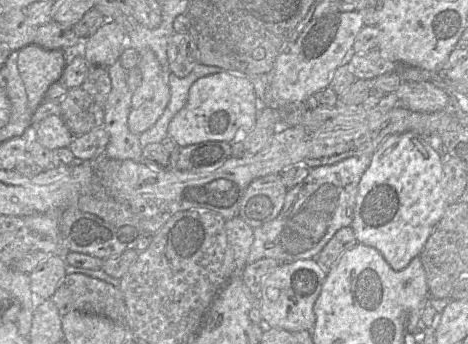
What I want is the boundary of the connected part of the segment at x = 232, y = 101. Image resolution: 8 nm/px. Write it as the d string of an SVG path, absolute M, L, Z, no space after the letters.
M228 72L211 74L192 84L185 106L168 126L168 136L180 147L207 141L235 143L252 130L259 111L260 104L248 76Z

